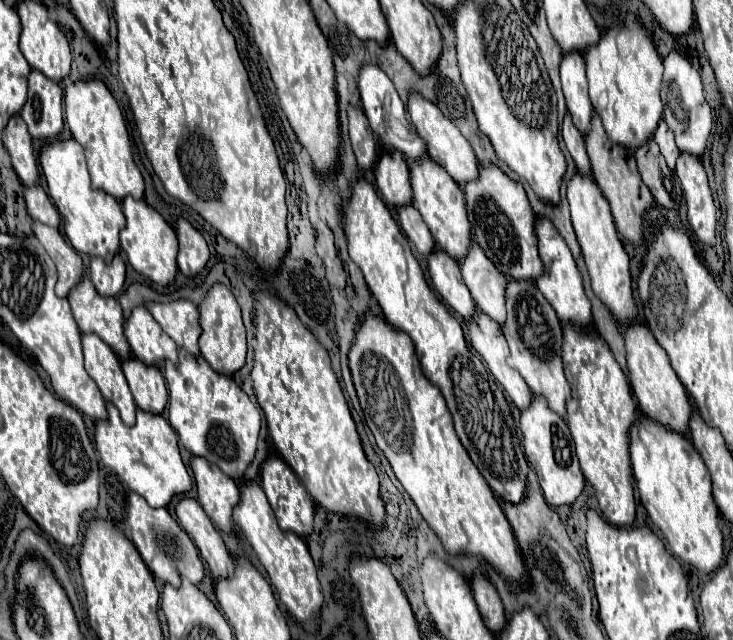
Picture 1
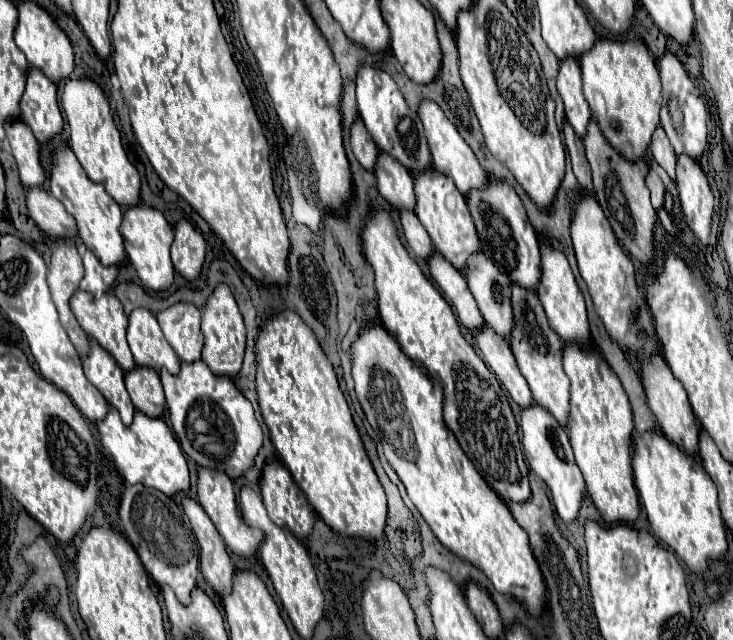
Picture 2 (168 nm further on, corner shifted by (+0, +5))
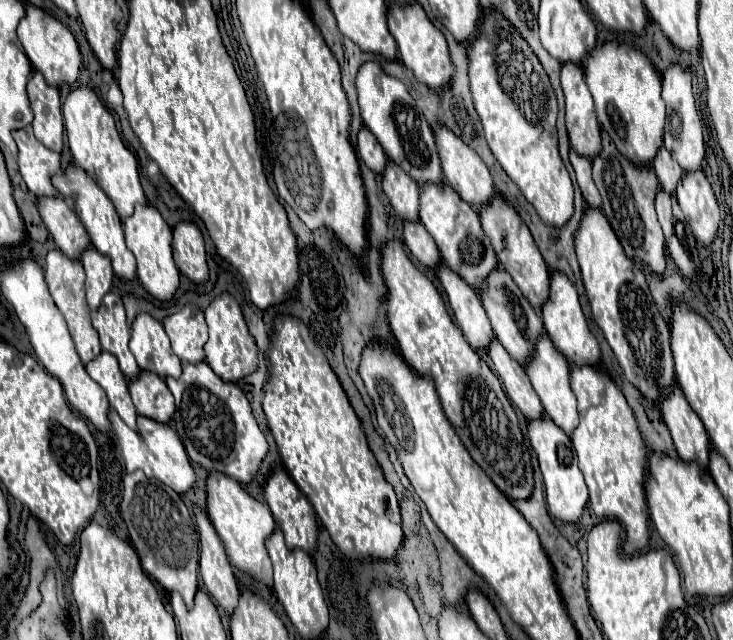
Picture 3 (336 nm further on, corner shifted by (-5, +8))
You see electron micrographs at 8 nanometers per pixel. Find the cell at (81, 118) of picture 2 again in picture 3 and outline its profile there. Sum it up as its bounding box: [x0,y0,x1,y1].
[61,86,147,218]

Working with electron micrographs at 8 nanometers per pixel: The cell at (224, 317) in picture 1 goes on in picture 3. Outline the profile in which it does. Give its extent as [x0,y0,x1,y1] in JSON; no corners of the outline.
[205,292,257,382]

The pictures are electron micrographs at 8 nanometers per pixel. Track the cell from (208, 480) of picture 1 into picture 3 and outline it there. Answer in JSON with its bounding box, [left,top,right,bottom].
[207,472,275,586]

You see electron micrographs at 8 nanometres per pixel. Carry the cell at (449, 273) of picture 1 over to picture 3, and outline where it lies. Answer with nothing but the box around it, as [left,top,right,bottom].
[437,264,495,350]

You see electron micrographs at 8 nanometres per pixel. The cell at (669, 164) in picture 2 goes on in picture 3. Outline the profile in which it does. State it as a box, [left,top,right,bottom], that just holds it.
[653,146,683,194]

